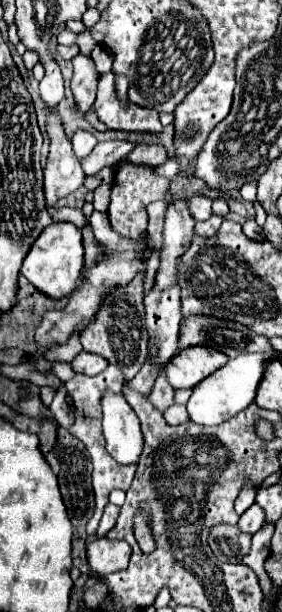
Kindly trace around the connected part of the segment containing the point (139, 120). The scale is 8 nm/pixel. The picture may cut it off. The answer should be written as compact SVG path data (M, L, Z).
M107 72L99 76L95 112L107 128L115 130L143 130L143 132L161 132L163 126L159 122L159 112L151 108L139 108L129 102L123 106L121 98L115 92L115 74Z

